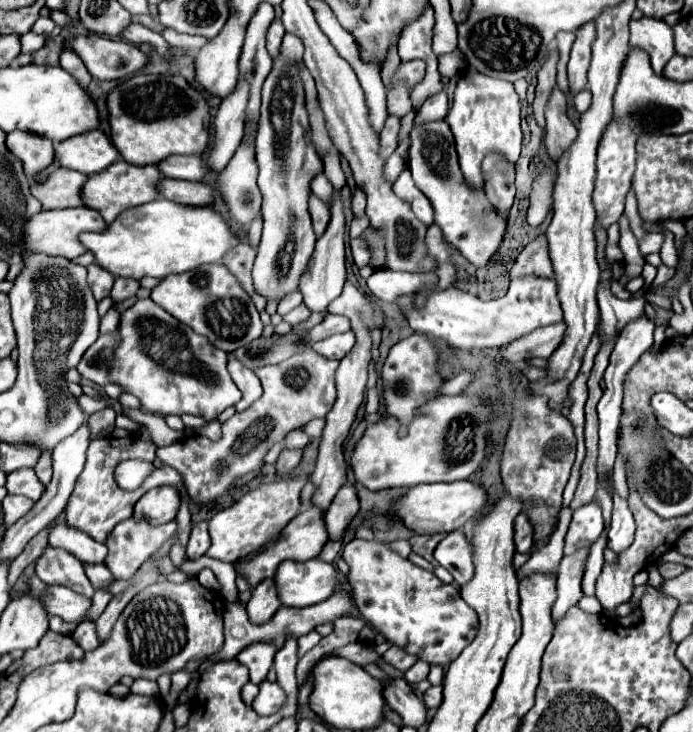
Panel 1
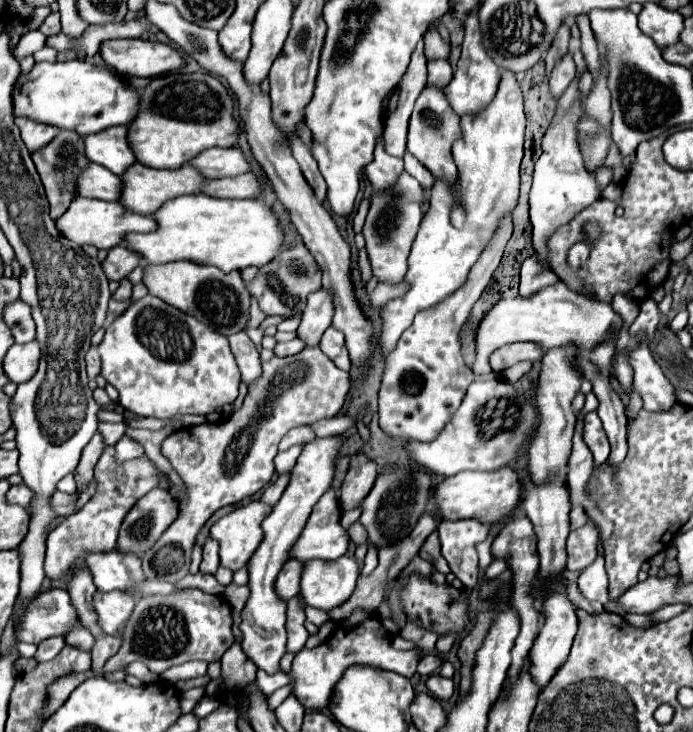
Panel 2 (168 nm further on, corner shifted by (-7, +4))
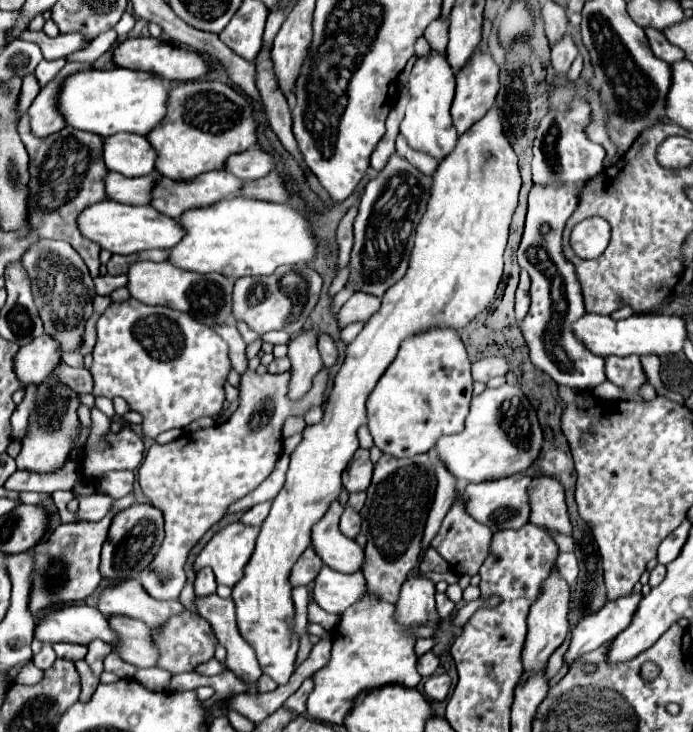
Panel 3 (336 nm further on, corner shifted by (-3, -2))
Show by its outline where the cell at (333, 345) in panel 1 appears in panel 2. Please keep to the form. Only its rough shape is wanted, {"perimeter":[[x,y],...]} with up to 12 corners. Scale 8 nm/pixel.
{"perimeter":[[332,326],[320,350],[342,370],[350,368],[344,334]]}

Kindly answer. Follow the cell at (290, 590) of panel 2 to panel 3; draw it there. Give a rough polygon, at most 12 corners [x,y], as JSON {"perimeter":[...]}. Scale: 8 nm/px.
{"perimeter":[[312,546],[294,564],[292,586],[312,584],[324,562]]}

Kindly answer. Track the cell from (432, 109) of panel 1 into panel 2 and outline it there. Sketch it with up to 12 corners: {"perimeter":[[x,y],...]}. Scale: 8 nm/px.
{"perimeter":[[478,8],[464,18],[458,70],[446,86],[456,114],[480,112],[502,68],[482,46]]}

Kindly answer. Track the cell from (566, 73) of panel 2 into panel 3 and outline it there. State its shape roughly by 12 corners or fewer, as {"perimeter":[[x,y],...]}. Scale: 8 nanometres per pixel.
{"perimeter":[[570,34],[552,46],[552,66],[564,76],[578,54]]}

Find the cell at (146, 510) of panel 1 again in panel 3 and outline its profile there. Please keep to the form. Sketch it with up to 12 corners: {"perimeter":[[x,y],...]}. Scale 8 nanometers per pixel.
{"perimeter":[[160,510],[118,512],[100,574],[124,582],[150,566],[164,540]]}

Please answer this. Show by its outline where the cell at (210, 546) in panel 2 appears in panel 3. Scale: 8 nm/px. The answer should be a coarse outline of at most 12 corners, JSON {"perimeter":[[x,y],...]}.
{"perimeter":[[210,568],[196,574],[196,596],[210,596],[216,592],[216,578]]}

